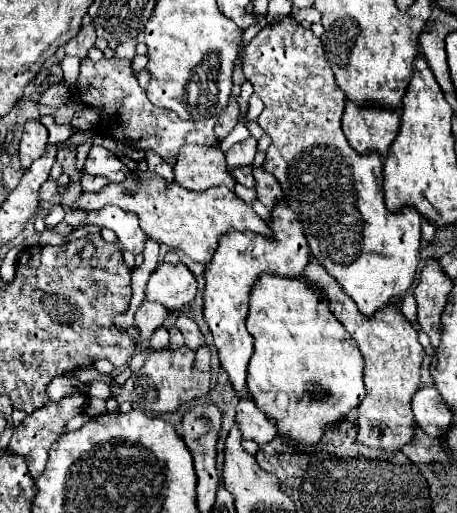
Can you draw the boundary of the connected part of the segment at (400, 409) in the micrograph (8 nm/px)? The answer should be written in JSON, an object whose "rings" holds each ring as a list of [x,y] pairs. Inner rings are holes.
{"rings":[[[312,263],[306,267],[304,271],[304,277],[310,285],[316,285],[324,297],[328,299],[330,303],[330,309],[332,313],[338,317],[338,321],[346,327],[346,331],[354,337],[354,341],[358,343],[358,349],[364,357],[364,387],[366,387],[366,397],[362,399],[362,403],[358,405],[358,435],[356,435],[356,441],[360,445],[366,445],[366,447],[376,447],[376,449],[384,449],[388,455],[394,455],[396,451],[400,451],[404,445],[412,443],[414,441],[414,435],[416,435],[416,419],[412,415],[412,409],[410,409],[410,403],[412,403],[412,397],[414,393],[418,391],[420,387],[420,365],[422,365],[422,359],[424,359],[424,349],[422,345],[418,343],[418,331],[410,325],[410,321],[400,313],[398,307],[394,305],[388,305],[384,309],[380,309],[380,313],[376,313],[376,317],[364,317],[358,309],[356,309],[356,303],[344,293],[344,289],[334,281],[332,275],[328,275],[328,271],[318,265],[318,263]]]}

